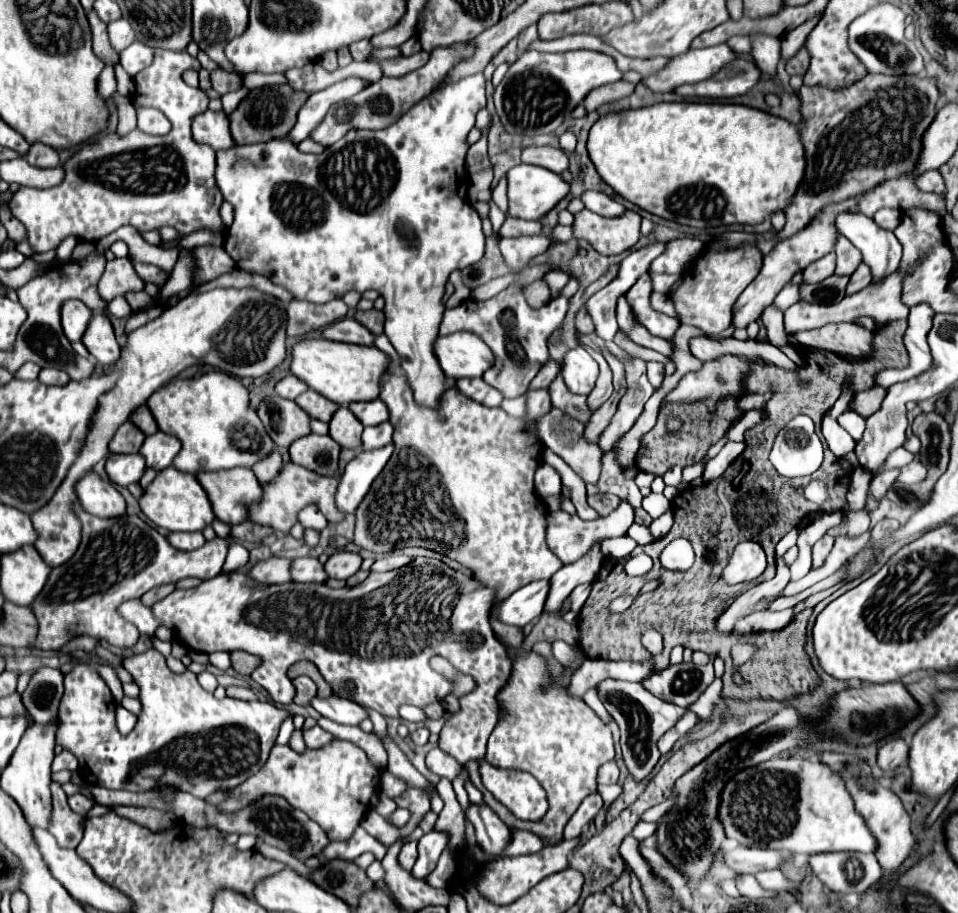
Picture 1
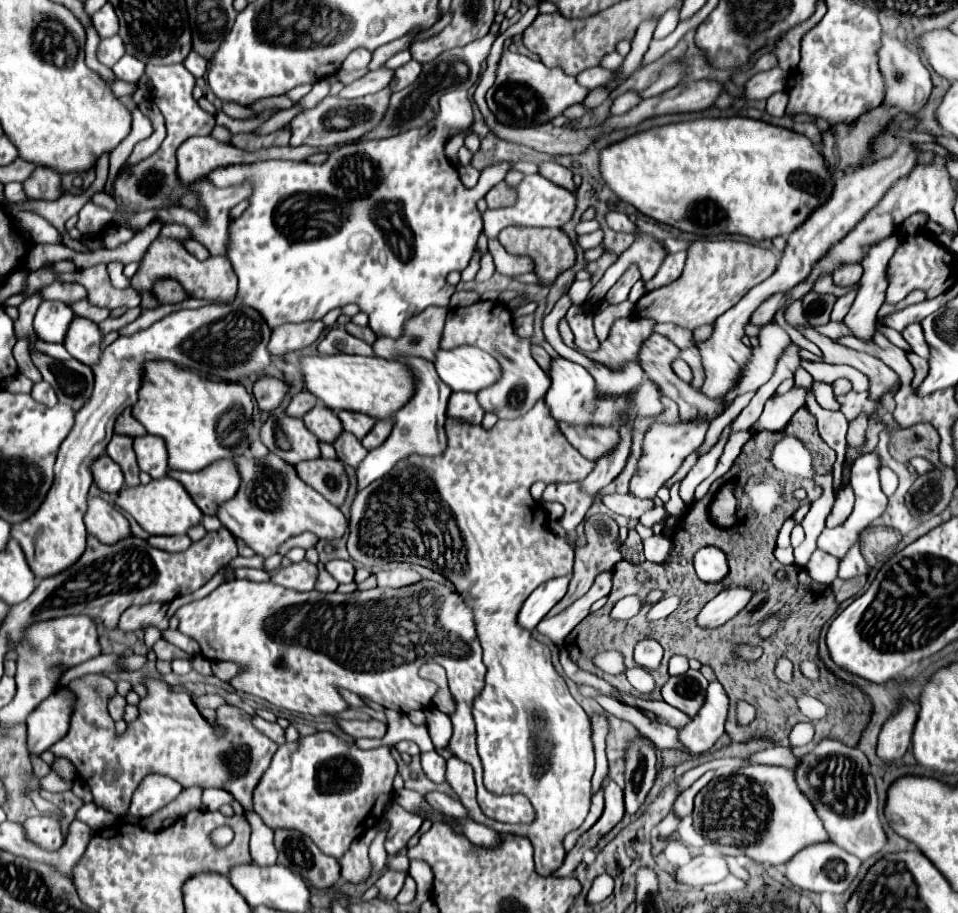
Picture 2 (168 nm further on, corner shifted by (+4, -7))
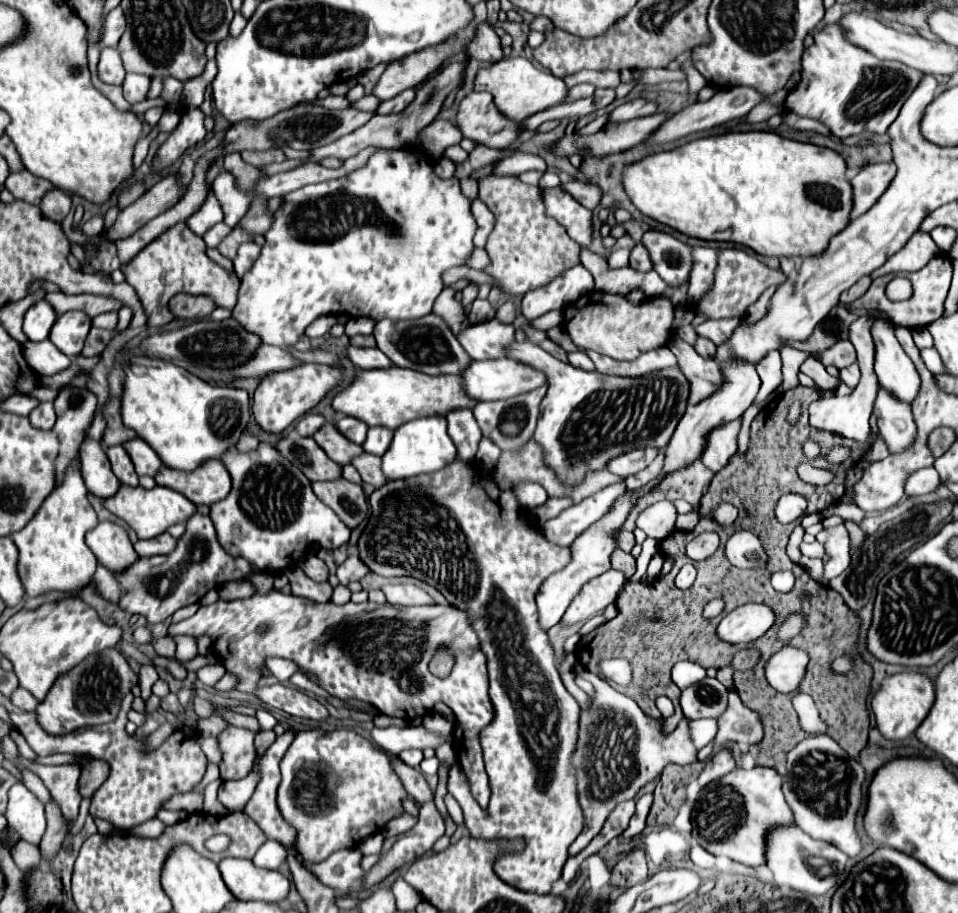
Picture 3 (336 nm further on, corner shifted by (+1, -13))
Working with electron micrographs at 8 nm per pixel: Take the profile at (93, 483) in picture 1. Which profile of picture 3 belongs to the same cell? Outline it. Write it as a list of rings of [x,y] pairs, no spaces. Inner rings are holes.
[[[100,522],[94,530],[86,534],[86,544],[94,552],[98,564],[104,568],[108,566],[110,572],[116,574],[126,570],[138,560],[136,550],[132,548],[132,542],[126,534],[126,530],[112,522]]]

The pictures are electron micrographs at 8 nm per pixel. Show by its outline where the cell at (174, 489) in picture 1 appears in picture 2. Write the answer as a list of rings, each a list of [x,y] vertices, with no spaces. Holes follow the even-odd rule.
[[[163,476],[159,480],[151,480],[147,486],[139,484],[135,488],[123,488],[117,498],[117,506],[129,512],[137,524],[149,532],[149,534],[163,534],[163,536],[173,536],[173,534],[187,534],[189,528],[201,524],[203,512],[197,508],[193,498],[185,492],[183,484],[177,480]]]

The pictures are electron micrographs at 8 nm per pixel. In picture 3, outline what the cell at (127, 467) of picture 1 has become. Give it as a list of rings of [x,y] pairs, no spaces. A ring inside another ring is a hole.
[[[86,438],[80,446],[80,462],[82,462],[82,480],[86,482],[88,492],[98,498],[110,498],[118,492],[120,482],[114,478],[110,470],[110,462],[100,442]]]

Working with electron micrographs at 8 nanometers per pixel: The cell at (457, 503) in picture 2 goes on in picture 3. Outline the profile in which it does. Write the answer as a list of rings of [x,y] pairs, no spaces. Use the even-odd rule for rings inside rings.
[[[530,440],[518,454],[502,452],[498,466],[490,476],[482,474],[474,464],[462,464],[458,458],[432,474],[420,474],[406,480],[394,480],[386,486],[378,488],[370,496],[370,520],[364,528],[358,548],[360,558],[370,566],[370,570],[378,576],[412,576],[444,594],[444,598],[464,610],[468,618],[474,618],[474,630],[480,638],[482,652],[488,658],[488,674],[490,674],[490,698],[494,702],[494,722],[486,726],[480,734],[486,772],[492,784],[490,806],[484,810],[474,802],[470,790],[466,786],[466,778],[456,764],[450,770],[448,792],[458,800],[464,812],[464,824],[470,830],[472,838],[478,840],[524,840],[522,852],[506,852],[494,860],[494,870],[498,870],[498,878],[510,886],[516,886],[522,892],[548,894],[552,884],[560,878],[562,866],[568,858],[568,846],[584,828],[582,810],[576,798],[576,778],[572,768],[572,754],[576,748],[576,732],[578,732],[578,716],[580,706],[574,696],[564,688],[552,644],[548,640],[546,630],[538,626],[538,610],[534,596],[538,586],[556,570],[570,562],[570,550],[562,546],[554,546],[546,542],[542,532],[534,528],[534,524],[524,516],[516,498],[514,484],[522,480],[538,482],[546,488],[548,496],[570,496],[575,503],[596,494],[598,490],[622,482],[620,476],[602,470],[590,472],[580,486],[566,488],[562,482],[554,478],[554,472],[542,462],[542,448]]]

